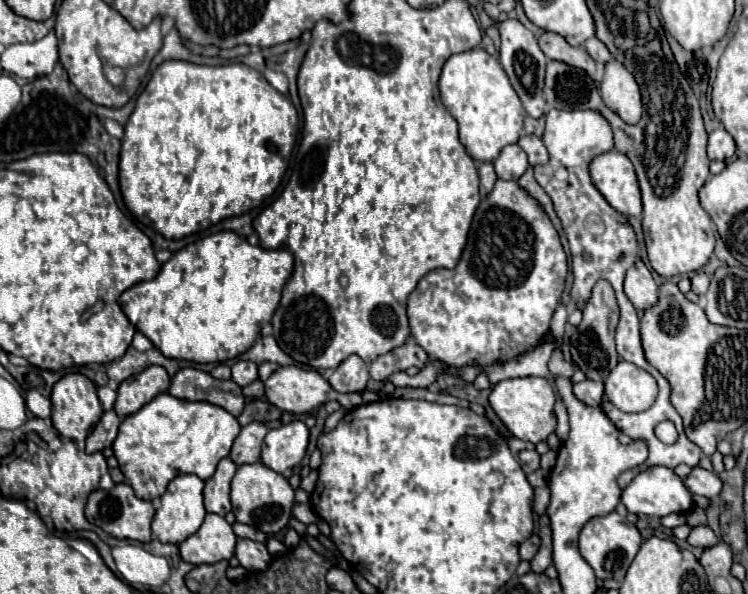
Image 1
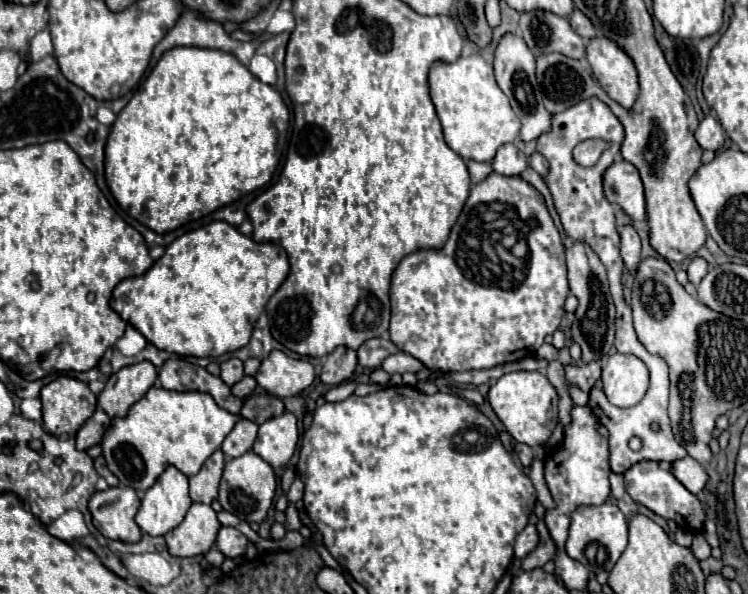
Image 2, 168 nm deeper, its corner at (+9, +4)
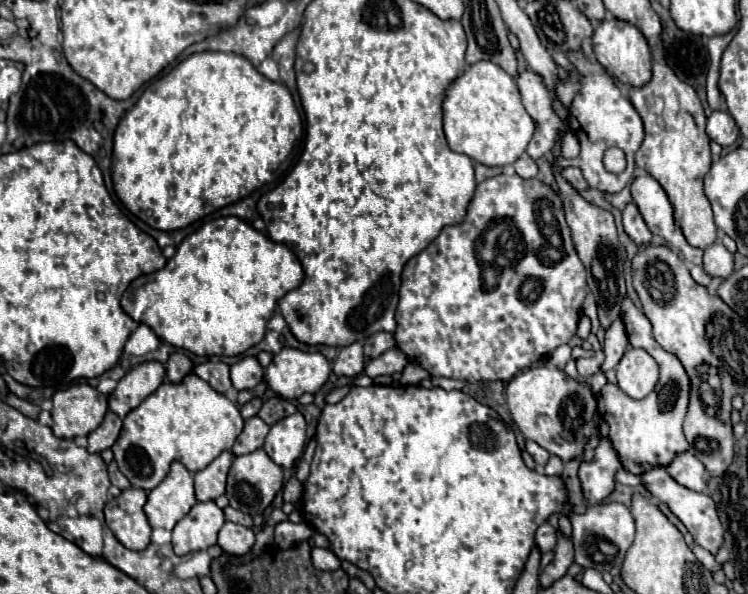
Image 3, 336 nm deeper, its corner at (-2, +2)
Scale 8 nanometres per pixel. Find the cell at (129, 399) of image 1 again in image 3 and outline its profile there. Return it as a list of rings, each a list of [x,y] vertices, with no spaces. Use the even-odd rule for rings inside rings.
[[[143,362],[129,370],[117,388],[109,394],[109,408],[125,418],[143,398],[153,394],[165,380],[165,366],[161,362]]]

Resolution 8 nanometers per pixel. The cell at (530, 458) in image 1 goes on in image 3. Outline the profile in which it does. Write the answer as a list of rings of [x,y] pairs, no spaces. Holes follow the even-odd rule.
[[[527,442],[525,448],[527,448],[527,452],[533,456],[533,460],[535,460],[535,464],[537,464],[537,472],[541,472],[551,454],[549,454],[545,448],[541,448],[539,444],[535,444],[535,442]]]

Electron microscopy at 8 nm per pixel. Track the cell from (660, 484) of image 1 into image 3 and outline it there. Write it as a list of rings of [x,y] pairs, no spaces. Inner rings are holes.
[[[655,468],[655,470],[649,470],[647,474],[643,474],[643,484],[653,496],[657,496],[661,502],[665,502],[671,508],[671,512],[687,526],[687,530],[691,532],[695,544],[709,550],[713,556],[717,554],[717,550],[719,550],[719,546],[723,542],[723,528],[721,528],[721,522],[719,522],[719,516],[717,516],[717,508],[715,508],[713,500],[707,494],[693,492],[693,490],[689,490],[685,486],[679,486],[667,474],[665,468]]]

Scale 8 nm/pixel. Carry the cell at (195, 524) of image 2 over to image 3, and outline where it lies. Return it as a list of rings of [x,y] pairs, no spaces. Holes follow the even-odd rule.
[[[195,502],[195,506],[173,528],[173,550],[177,556],[207,550],[217,542],[217,532],[225,522],[223,510],[211,502]]]

